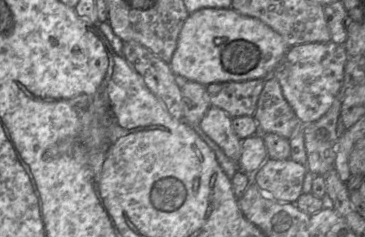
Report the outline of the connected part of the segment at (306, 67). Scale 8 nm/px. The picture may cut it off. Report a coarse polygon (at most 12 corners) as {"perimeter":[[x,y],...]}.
{"perimeter":[[344,45],[290,47],[271,76],[302,125],[342,86]]}

